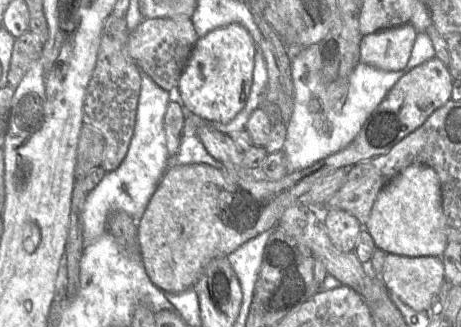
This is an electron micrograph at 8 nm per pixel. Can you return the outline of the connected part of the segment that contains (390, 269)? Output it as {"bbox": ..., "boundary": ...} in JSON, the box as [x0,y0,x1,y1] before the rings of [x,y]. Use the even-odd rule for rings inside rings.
{"bbox":[380,253,444,311],"boundary":[[[386,253],[380,277],[390,294],[398,296],[402,302],[415,311],[426,311],[444,282],[444,264],[441,257],[411,257]]]}

